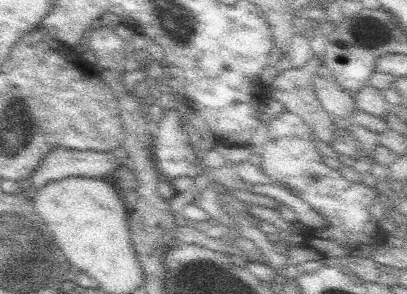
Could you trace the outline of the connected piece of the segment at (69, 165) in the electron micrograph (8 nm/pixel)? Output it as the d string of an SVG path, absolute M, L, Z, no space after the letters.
M57 149L51 151L45 160L31 175L34 191L41 189L49 181L57 181L65 177L85 176L104 178L113 172L123 161L111 152L75 151L75 149Z

